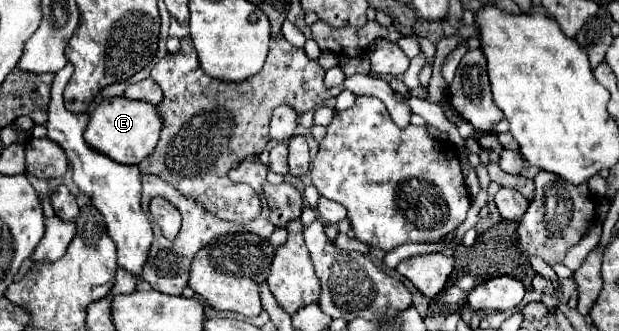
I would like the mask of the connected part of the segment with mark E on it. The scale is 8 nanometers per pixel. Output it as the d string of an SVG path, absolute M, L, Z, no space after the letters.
M107 97L103 99L89 117L89 125L85 129L85 141L91 149L115 159L123 165L137 165L145 157L149 157L159 141L161 117L155 111L155 105L143 101L131 101L127 97Z

